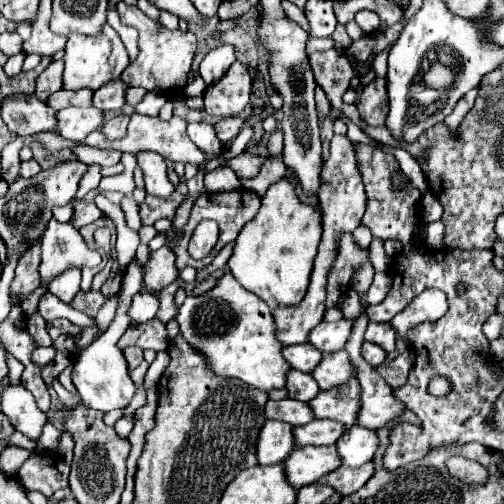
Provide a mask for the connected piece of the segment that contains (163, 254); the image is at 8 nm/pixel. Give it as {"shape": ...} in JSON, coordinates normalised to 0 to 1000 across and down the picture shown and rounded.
{"shape":[[[333,492],[302,498],[302,508],[290,524],[290,567],[298,575],[321,575],[329,563],[349,556],[349,510]]]}

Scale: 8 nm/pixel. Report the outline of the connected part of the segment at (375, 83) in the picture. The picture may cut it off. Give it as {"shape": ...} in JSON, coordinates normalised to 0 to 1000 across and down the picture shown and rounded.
{"shape":[[[742,155],[718,183],[710,202],[710,222],[718,238],[734,250],[758,250],[770,226],[770,179],[762,155]]]}

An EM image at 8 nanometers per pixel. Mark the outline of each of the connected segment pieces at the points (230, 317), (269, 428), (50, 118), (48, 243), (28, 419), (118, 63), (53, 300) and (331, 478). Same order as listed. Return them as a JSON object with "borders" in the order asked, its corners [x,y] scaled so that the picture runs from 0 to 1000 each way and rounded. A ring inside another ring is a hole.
{"borders":[[[[452,532],[421,575],[401,587],[373,587],[353,611],[349,635],[365,675],[409,710],[409,726],[429,746],[472,750],[524,778],[563,770],[575,726],[560,714],[560,683],[544,663],[540,619],[528,599],[484,575]]],[[[528,833],[516,849],[512,877],[508,877],[508,905],[516,925],[556,921],[567,913],[567,905],[583,893],[583,869],[579,869],[579,845],[560,841],[548,833]]],[[[67,187],[12,190],[4,202],[4,238],[36,270],[63,270],[67,262],[107,258],[111,218],[79,202]]],[[[111,433],[99,437],[83,468],[83,560],[107,556],[139,528],[194,528],[198,520],[198,504],[171,488],[159,460],[143,444],[119,444]]],[[[12,758],[4,770],[4,817],[20,829],[24,845],[56,869],[79,869],[91,821],[71,806],[67,786],[48,770],[44,758]]],[[[210,48],[210,56],[202,60],[202,71],[163,71],[163,67],[143,67],[131,83],[131,99],[127,99],[127,147],[123,147],[123,163],[127,163],[127,179],[159,179],[159,175],[179,175],[179,179],[194,179],[198,171],[206,171],[210,163],[222,163],[230,155],[238,155],[242,139],[258,127],[254,119],[254,103],[238,79],[238,71]]],[[[99,579],[89,581],[75,603],[75,619],[89,633],[101,637],[111,631],[133,631],[159,649],[181,647],[188,635],[171,623],[147,615],[139,605],[127,603]]],[[[730,917],[714,929],[667,929],[663,937],[651,937],[647,944],[639,944],[631,952],[631,960],[647,960],[659,964],[667,976],[675,976],[679,984],[706,976],[710,968],[718,968],[726,960],[726,952],[734,952],[734,944],[742,940],[742,921]]]]}

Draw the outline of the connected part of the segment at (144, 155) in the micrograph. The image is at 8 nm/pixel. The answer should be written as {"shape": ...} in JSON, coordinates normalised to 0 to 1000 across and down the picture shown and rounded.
{"shape":[[[270,302],[270,321],[286,341],[290,381],[313,393],[329,393],[345,381],[345,369],[337,365],[329,349],[329,317],[306,302]]]}

